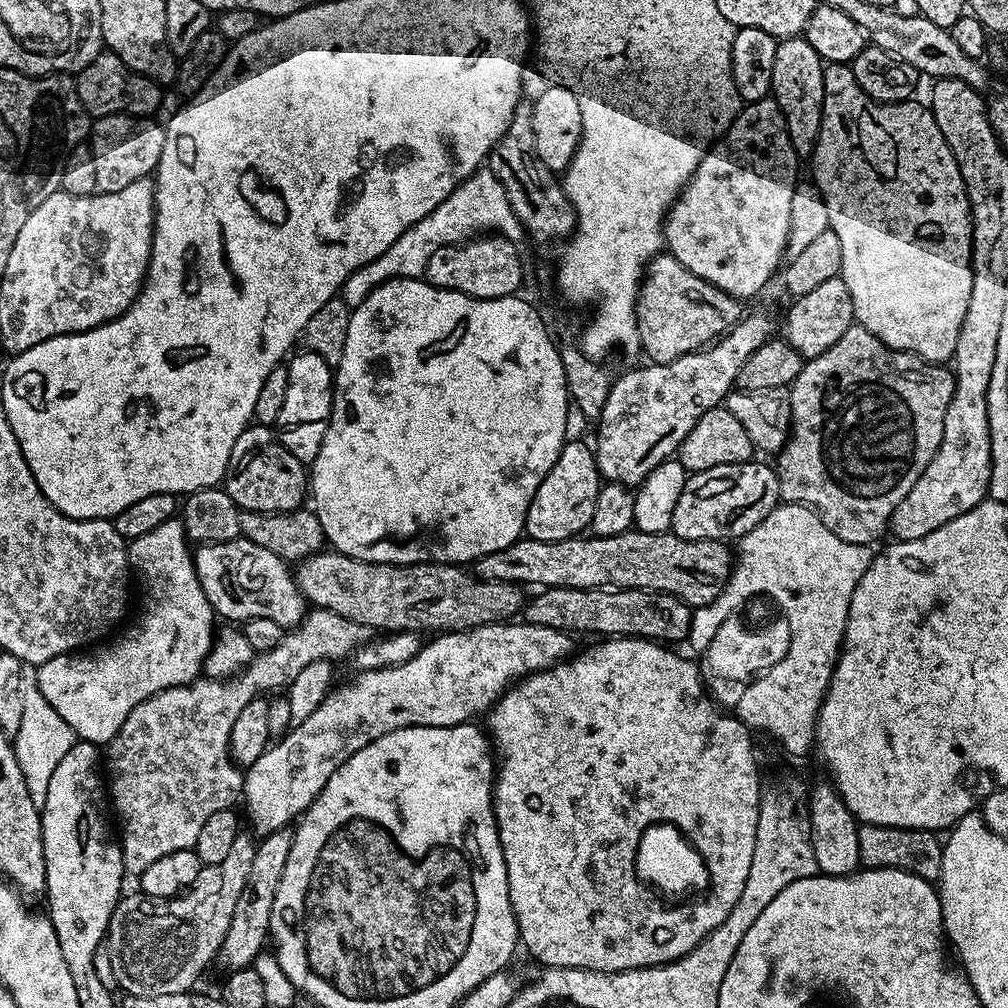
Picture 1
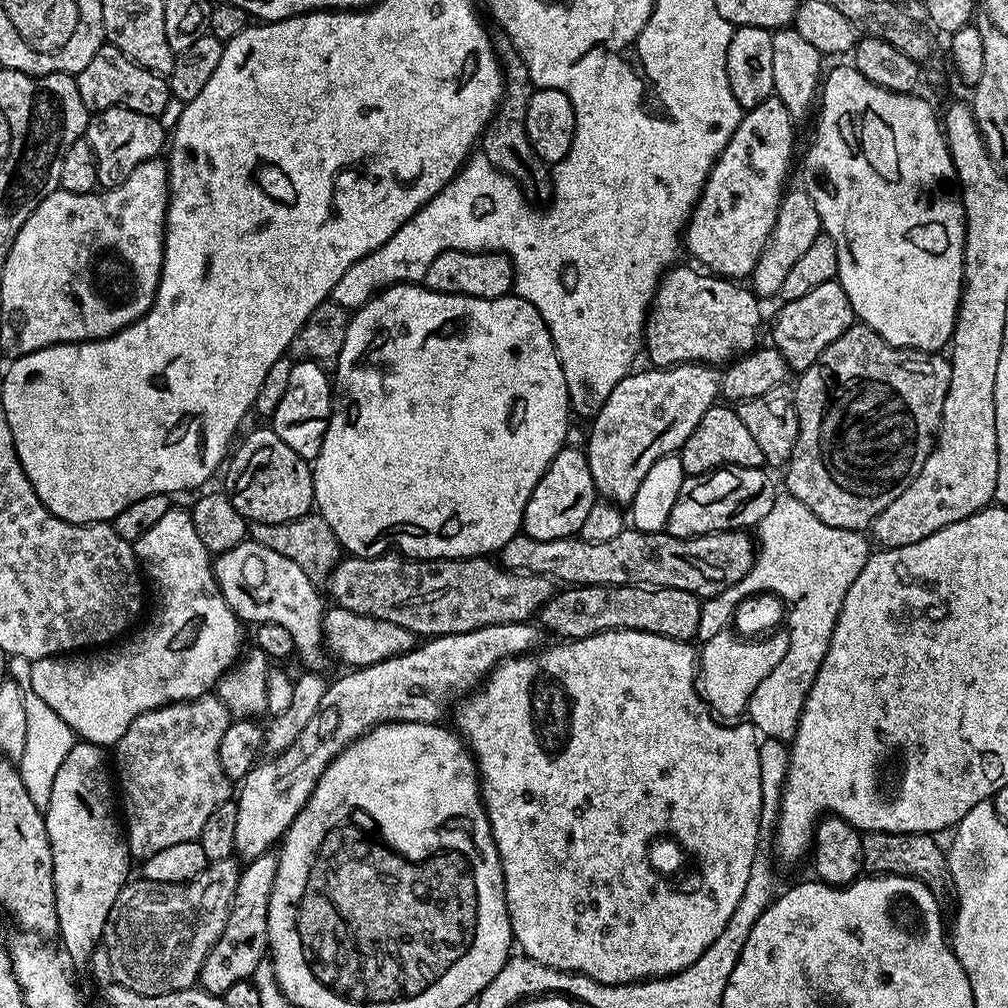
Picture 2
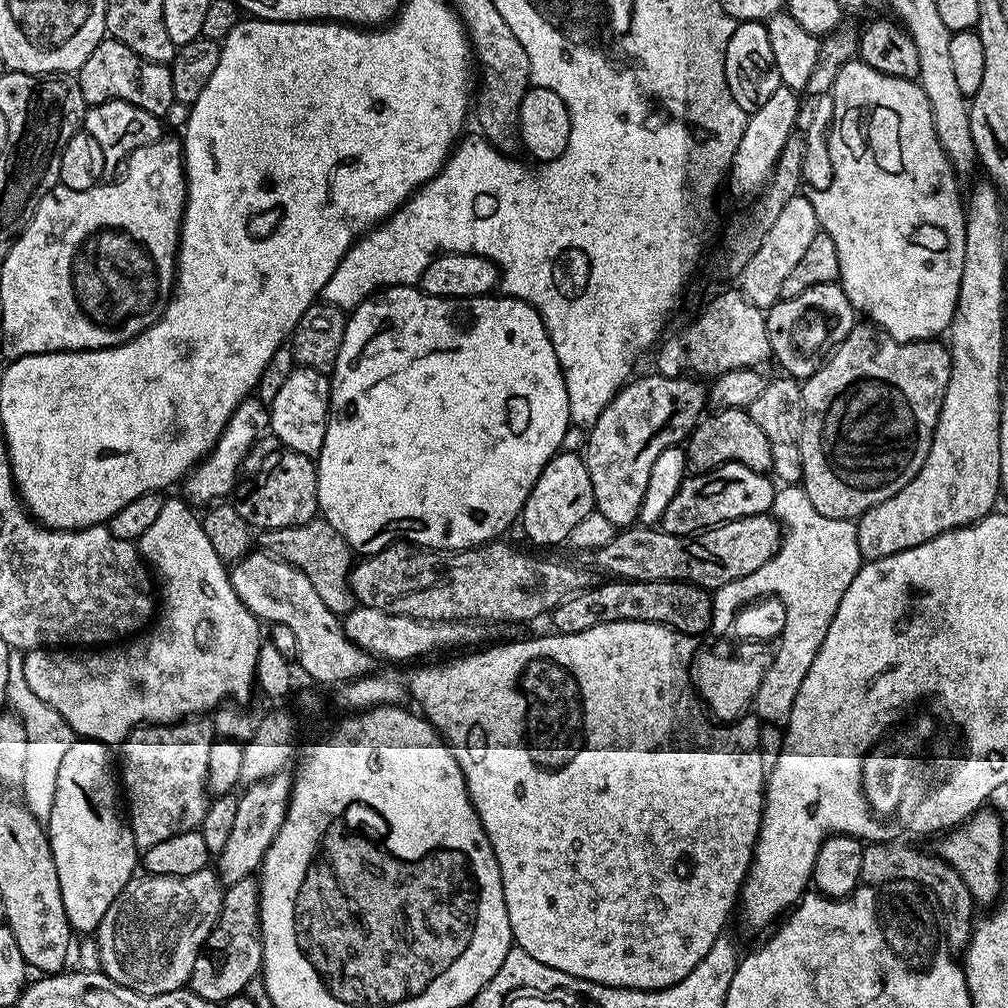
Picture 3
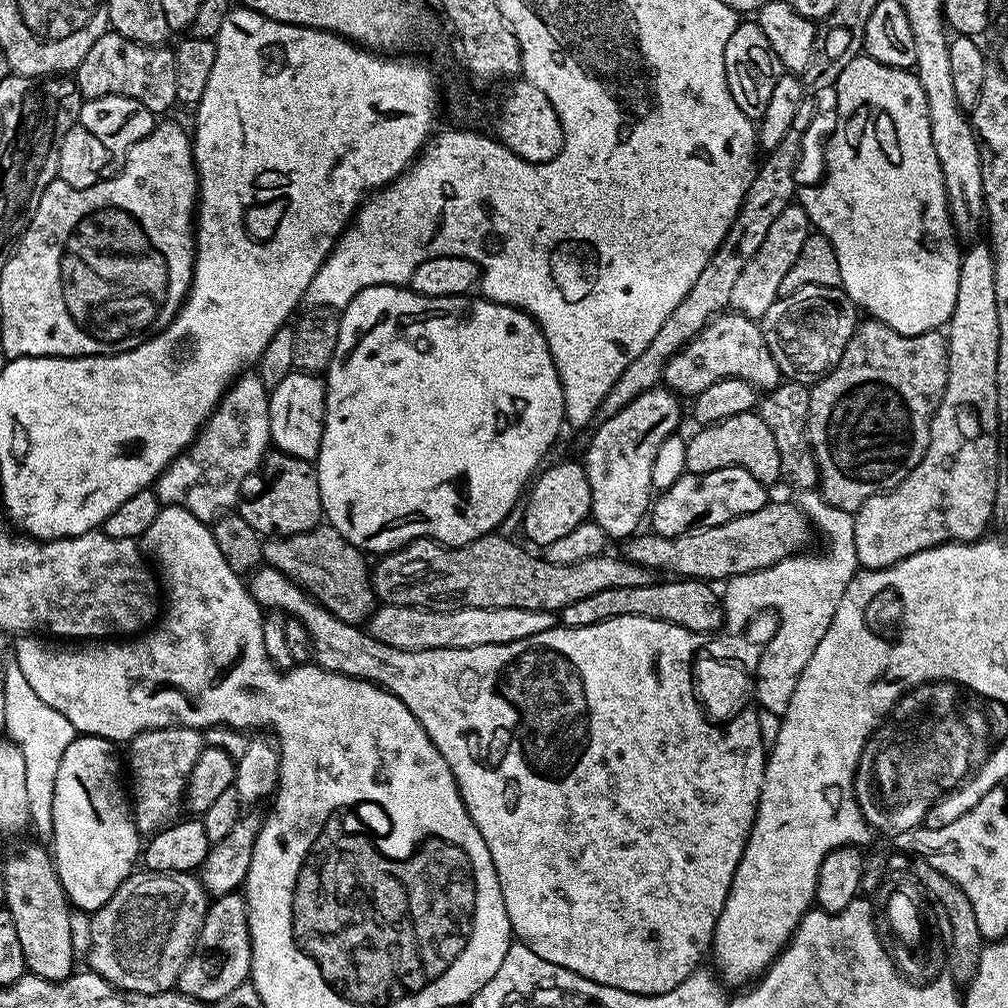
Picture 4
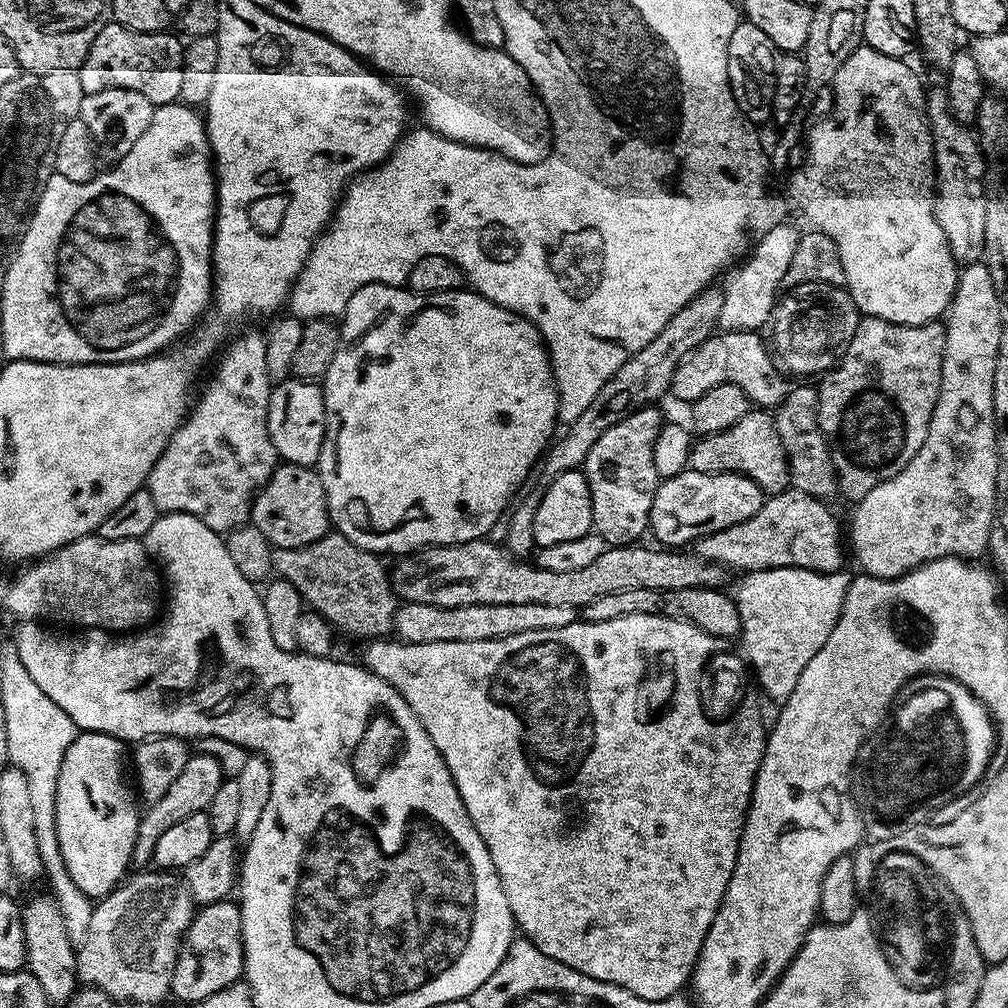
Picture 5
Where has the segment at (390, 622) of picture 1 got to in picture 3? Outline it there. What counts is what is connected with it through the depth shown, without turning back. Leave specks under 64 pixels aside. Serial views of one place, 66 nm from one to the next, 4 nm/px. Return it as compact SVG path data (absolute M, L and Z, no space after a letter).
M393 542L381 552L365 555L361 559L364 561L353 567L351 582L356 603L365 608L386 610L386 614L406 614L419 620L536 620L539 616L547 617L559 604L566 602L568 596L593 587L593 573L587 567L559 564L556 560L539 560L536 556L526 556L510 545L500 543L504 542L446 552Z

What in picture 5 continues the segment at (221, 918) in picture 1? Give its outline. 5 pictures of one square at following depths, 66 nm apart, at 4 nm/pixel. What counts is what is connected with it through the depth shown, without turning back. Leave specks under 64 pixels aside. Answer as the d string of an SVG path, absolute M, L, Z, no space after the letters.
M140 870L116 885L107 896L93 907L86 942L75 949L79 983L89 988L100 988L117 1002L129 1000L132 1004L156 1004L169 999L172 990L174 962L180 941L190 926L198 905L192 899L183 879L172 870Z

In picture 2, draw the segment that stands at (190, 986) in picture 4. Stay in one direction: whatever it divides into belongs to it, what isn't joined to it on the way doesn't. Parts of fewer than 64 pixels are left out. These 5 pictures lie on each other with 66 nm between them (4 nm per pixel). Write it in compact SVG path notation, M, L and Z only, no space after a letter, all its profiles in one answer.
M275 851L249 860L241 867L226 926L218 942L214 942L210 954L206 954L206 962L202 962L198 984L210 995L223 997L224 992L230 990L230 986L251 978L258 962L262 962L269 955L268 907L277 870L278 855Z

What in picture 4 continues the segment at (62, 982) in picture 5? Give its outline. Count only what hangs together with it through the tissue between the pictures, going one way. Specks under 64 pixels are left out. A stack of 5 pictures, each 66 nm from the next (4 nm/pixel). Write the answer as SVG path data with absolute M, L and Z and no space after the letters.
M36 844L12 855L2 866L5 874L4 906L14 918L25 969L33 976L60 983L76 968L69 918L72 908L62 890L51 853L43 845Z

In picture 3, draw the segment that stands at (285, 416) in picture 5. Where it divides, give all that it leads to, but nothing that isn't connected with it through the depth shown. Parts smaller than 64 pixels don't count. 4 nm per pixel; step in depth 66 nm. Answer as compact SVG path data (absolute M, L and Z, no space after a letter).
M293 368L282 390L278 390L278 398L274 398L270 406L271 435L285 448L315 457L322 450L326 438L329 395L330 380L325 373L315 372L312 368Z

